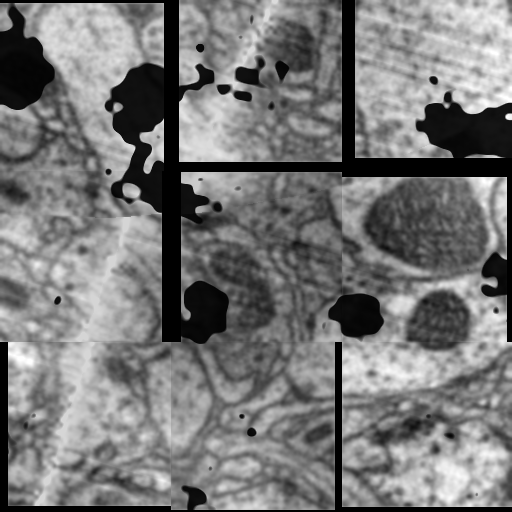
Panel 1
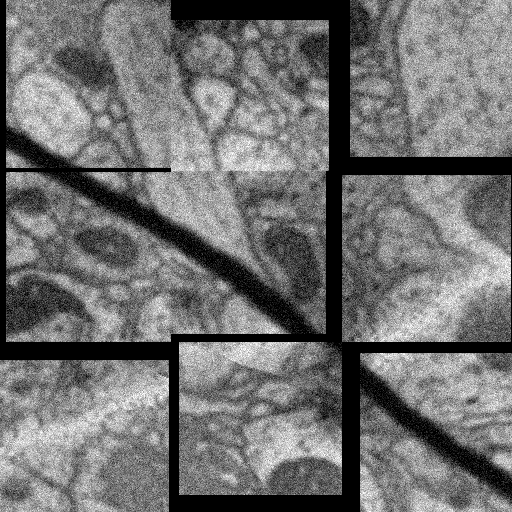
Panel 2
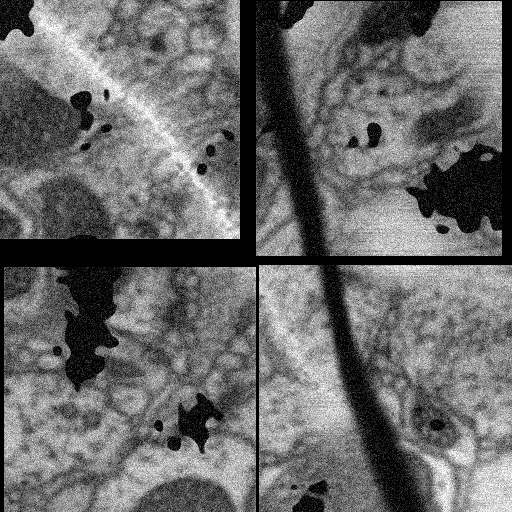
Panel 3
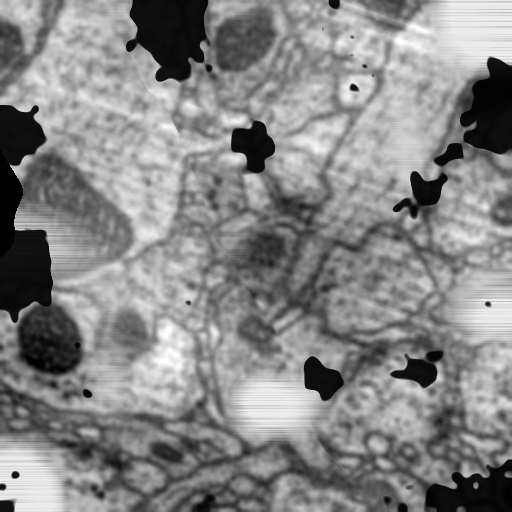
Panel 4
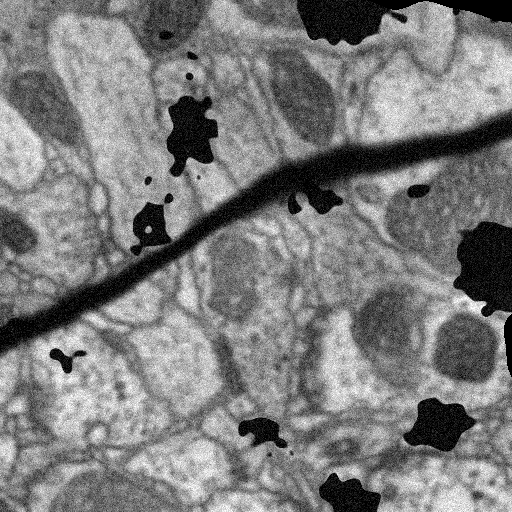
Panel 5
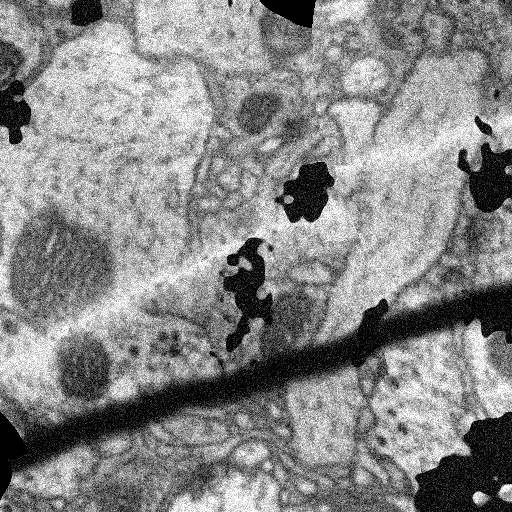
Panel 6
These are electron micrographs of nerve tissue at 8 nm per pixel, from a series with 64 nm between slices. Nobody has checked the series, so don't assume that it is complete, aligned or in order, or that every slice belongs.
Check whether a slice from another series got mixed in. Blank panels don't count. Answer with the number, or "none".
none

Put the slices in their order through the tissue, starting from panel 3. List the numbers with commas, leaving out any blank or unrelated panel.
3, 5, 4, 1, 2, 6

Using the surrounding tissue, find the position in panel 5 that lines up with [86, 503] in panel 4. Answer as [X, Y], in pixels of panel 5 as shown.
[405, 511]

